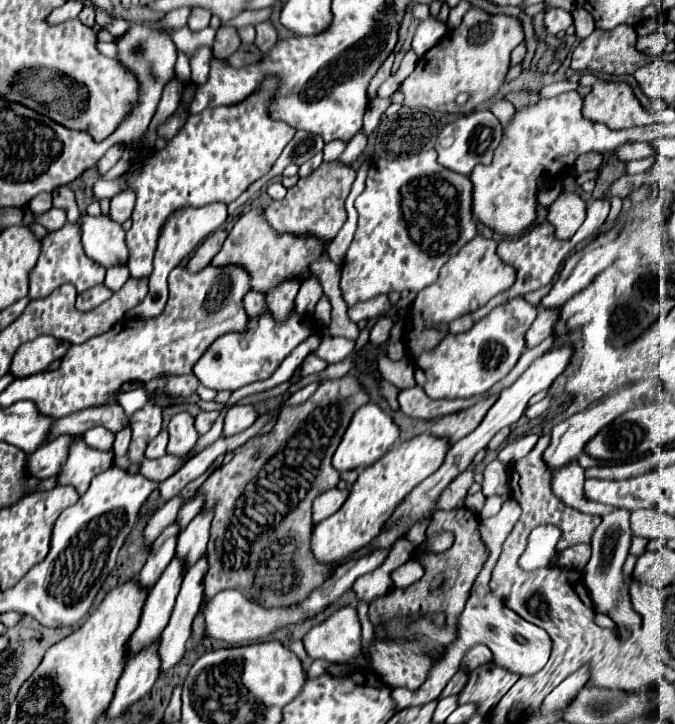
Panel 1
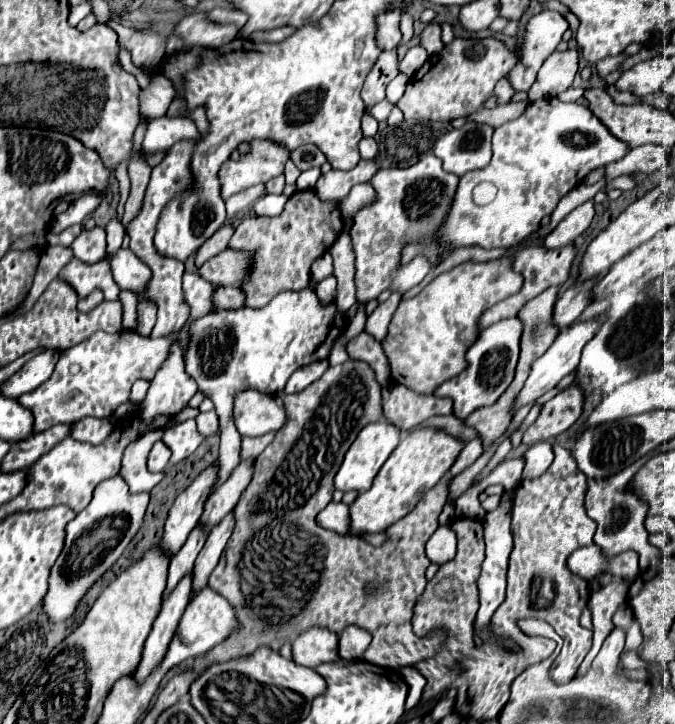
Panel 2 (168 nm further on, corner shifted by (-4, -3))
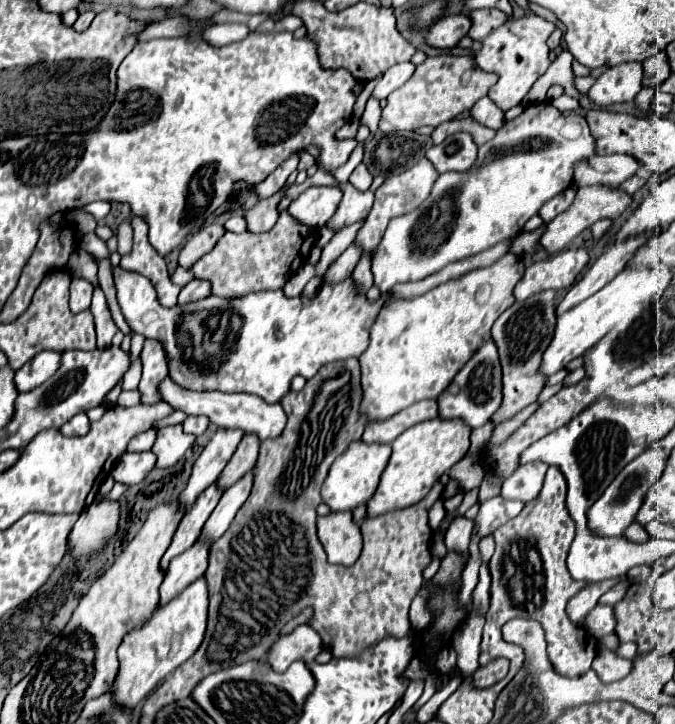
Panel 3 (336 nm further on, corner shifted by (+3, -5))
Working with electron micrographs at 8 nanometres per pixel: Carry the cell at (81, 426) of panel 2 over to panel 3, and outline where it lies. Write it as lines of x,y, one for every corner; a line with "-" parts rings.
75,414
67,426
61,426
61,432
67,436
83,436
89,430
89,418
85,414

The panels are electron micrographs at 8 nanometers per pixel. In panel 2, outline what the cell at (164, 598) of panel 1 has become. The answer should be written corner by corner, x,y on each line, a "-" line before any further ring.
196,526
192,530
192,534
188,536
188,540
184,542
184,546
180,548
178,554
174,554
170,558
170,568
168,568
168,584
166,584
166,590
164,590
164,598
170,596
170,592
176,588
178,580
182,580
184,576
188,576
192,572
192,566
194,566
194,560
198,556
198,552
202,550
206,542
206,532

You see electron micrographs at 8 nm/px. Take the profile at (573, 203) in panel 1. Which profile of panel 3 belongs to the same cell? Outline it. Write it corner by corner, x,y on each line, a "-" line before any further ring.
611,186
579,188
573,204
571,204
565,212
561,212
555,220
551,220
551,222
547,224
547,230
545,230
543,236
541,236
541,246
543,246
549,254
555,254
555,252
563,250
573,238
577,238
583,230
591,228
597,220
601,220
601,218
615,220
619,214
623,214
623,212
627,210
629,204
631,204
631,196
625,194
625,192
619,190
619,188
611,188

